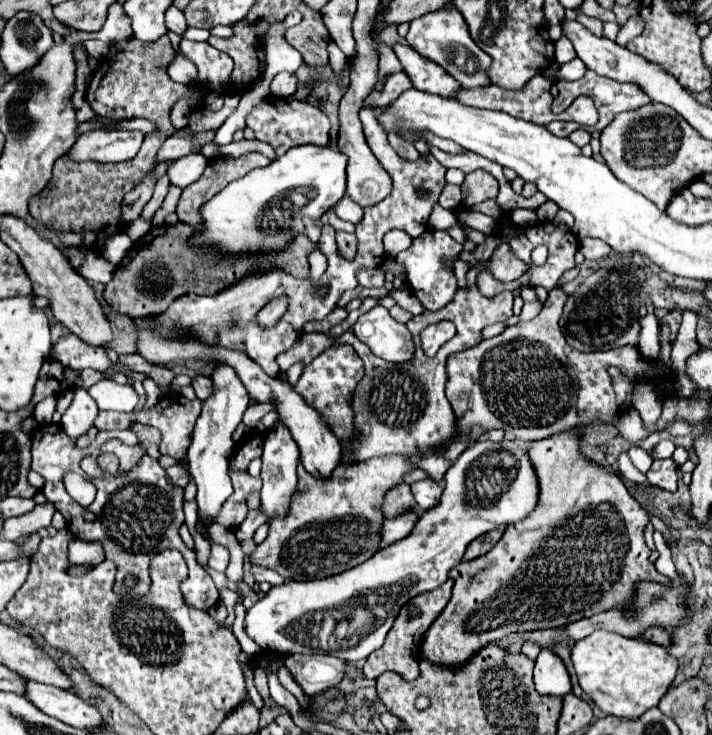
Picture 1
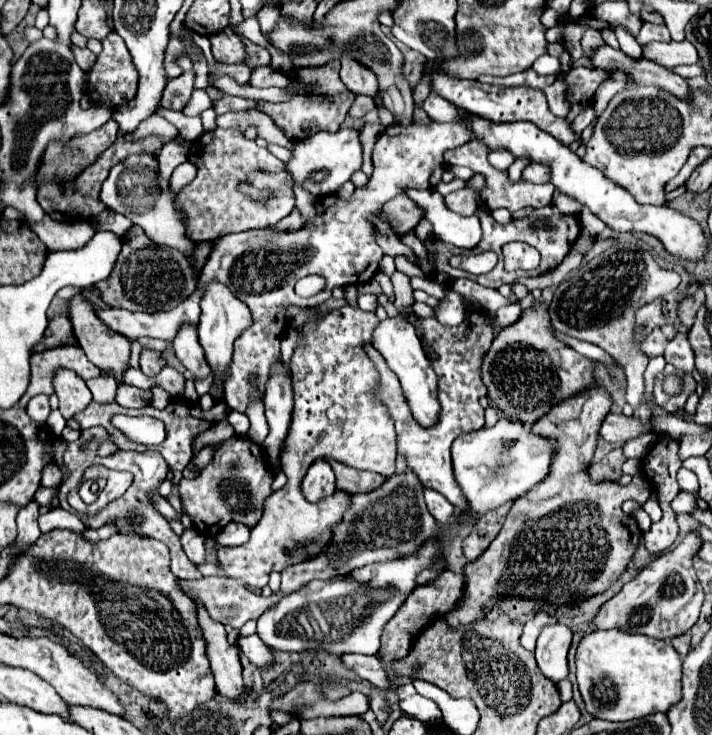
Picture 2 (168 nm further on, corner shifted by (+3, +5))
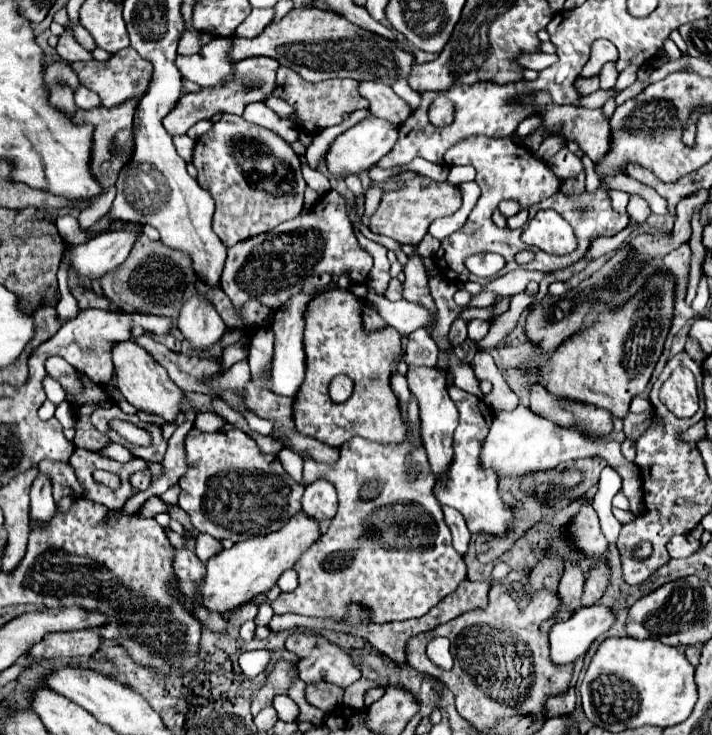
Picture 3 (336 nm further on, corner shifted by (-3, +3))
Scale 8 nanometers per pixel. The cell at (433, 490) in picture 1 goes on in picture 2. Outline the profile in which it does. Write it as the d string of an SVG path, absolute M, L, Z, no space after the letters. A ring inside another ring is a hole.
M424 489L424 499L428 505L428 511L432 513L432 517L440 523L440 525L448 525L454 517L454 507L446 501L446 497L442 497L438 491L432 489Z

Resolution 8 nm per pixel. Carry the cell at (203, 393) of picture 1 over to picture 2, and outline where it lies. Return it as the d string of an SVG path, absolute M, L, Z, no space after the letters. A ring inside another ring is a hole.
M182 325L178 337L174 337L174 351L182 365L192 371L198 379L204 379L210 373L210 365L202 353L202 345L198 345L198 327L190 329L190 325Z

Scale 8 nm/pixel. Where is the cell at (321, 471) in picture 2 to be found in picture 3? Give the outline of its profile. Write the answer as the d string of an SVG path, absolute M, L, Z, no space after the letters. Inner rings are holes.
M318 479L316 483L310 483L306 487L302 497L302 509L306 511L306 515L318 521L332 519L336 515L336 507L338 507L336 489L326 479Z

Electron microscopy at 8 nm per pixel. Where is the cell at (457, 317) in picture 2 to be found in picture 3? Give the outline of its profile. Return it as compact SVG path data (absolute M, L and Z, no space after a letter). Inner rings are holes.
M482 319L468 321L468 339L480 341L486 333L488 333L488 321L482 321Z

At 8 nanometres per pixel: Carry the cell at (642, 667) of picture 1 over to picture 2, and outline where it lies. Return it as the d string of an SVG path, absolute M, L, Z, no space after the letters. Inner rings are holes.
M618 629L594 631L580 641L576 667L584 707L596 719L640 719L658 711L666 713L680 701L682 661L670 641L622 633Z

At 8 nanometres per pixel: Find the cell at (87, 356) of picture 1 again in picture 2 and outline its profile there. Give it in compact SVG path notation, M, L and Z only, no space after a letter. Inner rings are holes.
M54 315L46 327L46 333L42 337L42 341L38 341L36 345L36 353L58 347L66 341L70 341L72 337L72 321L68 315Z

